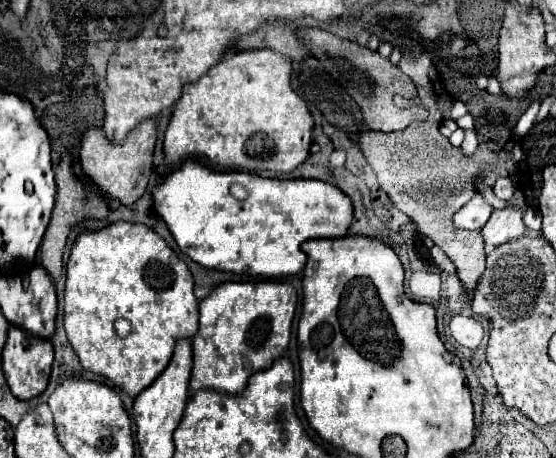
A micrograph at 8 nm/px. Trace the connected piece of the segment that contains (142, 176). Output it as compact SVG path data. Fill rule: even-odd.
M145 120L139 124L123 144L113 144L109 142L101 128L91 128L81 140L81 152L79 152L79 162L81 170L91 178L91 182L107 196L119 200L121 206L131 206L135 204L149 182L151 176L151 156L157 140L157 122L155 120Z

